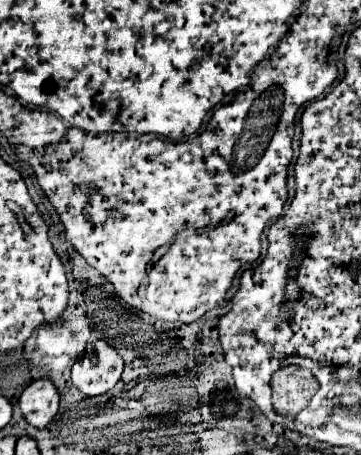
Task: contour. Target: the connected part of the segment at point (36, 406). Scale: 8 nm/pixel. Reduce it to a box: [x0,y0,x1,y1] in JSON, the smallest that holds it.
[18,379,58,429]

